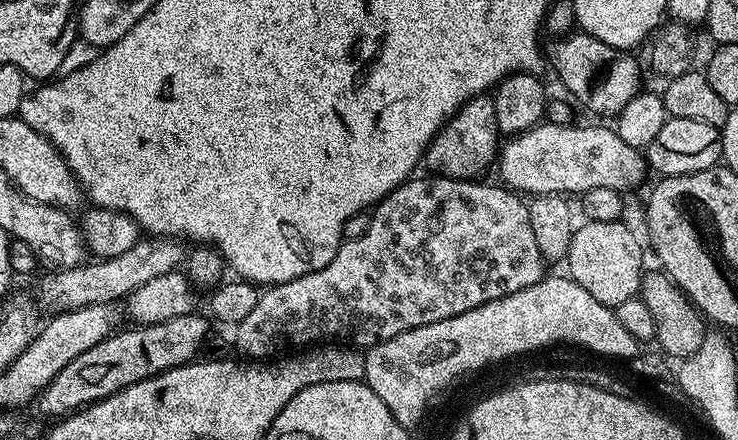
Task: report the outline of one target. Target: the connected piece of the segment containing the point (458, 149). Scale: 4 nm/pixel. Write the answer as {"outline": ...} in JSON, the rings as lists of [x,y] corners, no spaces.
{"outline":[[[481,94],[470,98],[445,122],[424,152],[423,167],[429,173],[449,176],[455,180],[476,180],[488,167],[493,167],[502,144],[502,133],[498,126],[496,101],[491,95]]]}

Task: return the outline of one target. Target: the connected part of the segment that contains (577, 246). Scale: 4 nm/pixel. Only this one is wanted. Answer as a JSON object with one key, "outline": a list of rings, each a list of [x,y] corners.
{"outline":[[[585,221],[573,231],[570,250],[566,257],[567,273],[572,280],[598,298],[607,308],[616,309],[626,298],[637,295],[643,280],[644,254],[637,236],[624,224],[625,221]]]}

